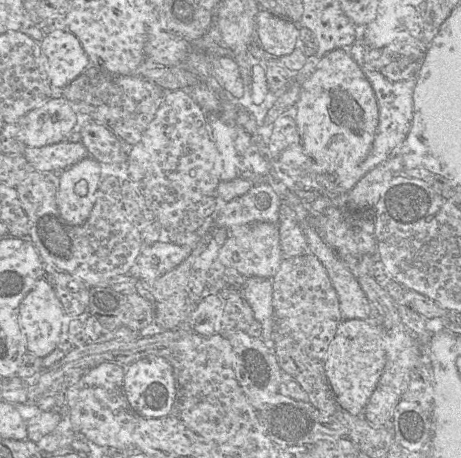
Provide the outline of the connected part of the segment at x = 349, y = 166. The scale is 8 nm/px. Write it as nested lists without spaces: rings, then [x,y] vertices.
[[[348,48],[334,49],[319,59],[315,70],[301,87],[300,95],[296,104],[296,109],[296,124],[300,135],[300,143],[303,149],[305,150],[307,155],[313,160],[313,162],[322,170],[322,172],[330,175],[332,178],[336,177],[336,173],[351,173],[354,168],[357,167],[370,152],[373,141],[376,136],[376,131],[379,122],[378,103],[371,84],[364,75],[362,69],[352,59],[351,55],[348,52]]]

